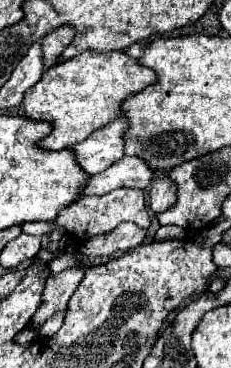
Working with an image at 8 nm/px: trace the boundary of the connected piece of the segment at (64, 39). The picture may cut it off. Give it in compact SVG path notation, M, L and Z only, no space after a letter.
M65 25L65 27L59 27L59 29L53 29L51 33L47 33L41 41L43 45L43 53L45 53L45 69L49 69L51 65L55 65L57 57L61 55L61 51L73 41L75 37L75 29Z

